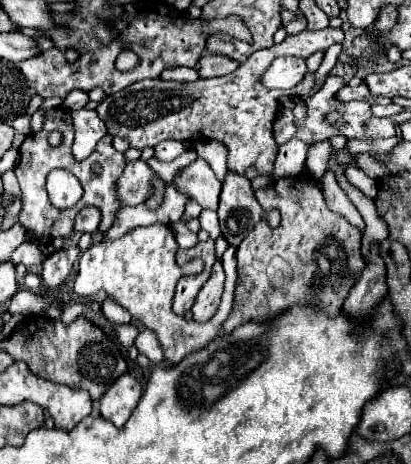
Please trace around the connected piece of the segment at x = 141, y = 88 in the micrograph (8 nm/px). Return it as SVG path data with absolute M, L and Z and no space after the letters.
M321 29L321 31L301 31L297 35L287 35L283 43L269 49L261 49L245 63L241 63L233 73L213 79L197 79L193 83L177 83L163 79L143 79L123 91L105 97L97 113L107 125L107 133L113 137L123 137L135 149L155 147L167 139L195 141L195 139L217 139L227 147L227 169L247 179L269 175L277 157L277 143L273 139L273 121L277 117L277 103L281 95L302 96L313 87L313 73L303 79L291 91L269 91L261 85L261 75L267 71L271 61L281 55L303 59L319 49L329 49L333 43L341 44L345 38L341 29Z

